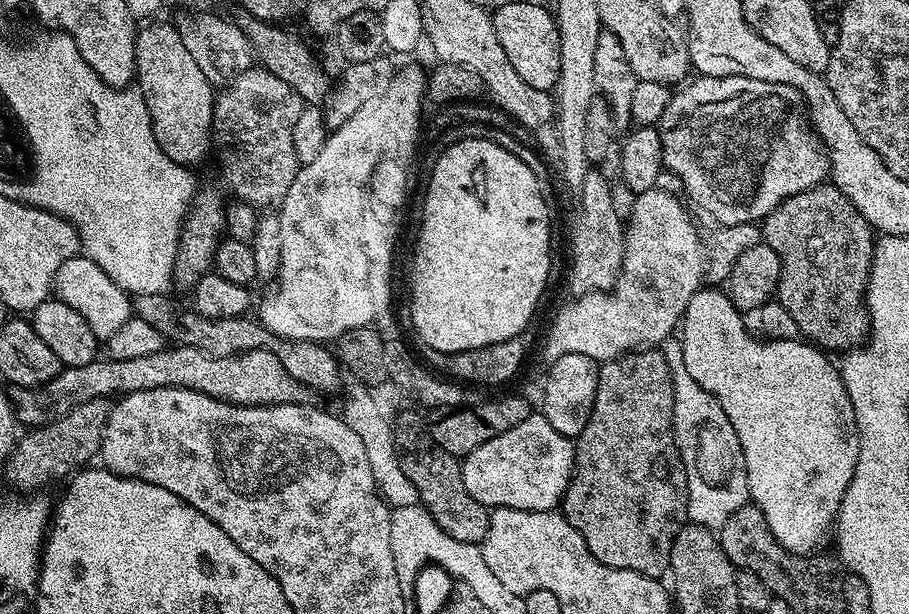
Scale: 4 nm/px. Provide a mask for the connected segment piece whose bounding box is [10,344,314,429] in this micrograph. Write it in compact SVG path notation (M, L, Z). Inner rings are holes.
M181 344L165 346L158 350L158 354L146 354L142 358L97 358L86 366L61 367L60 373L42 386L13 387L10 399L17 421L21 425L28 424L24 426L29 429L34 429L62 419L67 412L82 406L84 402L128 396L131 392L151 388L189 388L215 400L225 400L227 404L247 408L267 404L306 404L314 396L312 389L290 378L280 359L264 348L244 352L241 356L218 358Z

